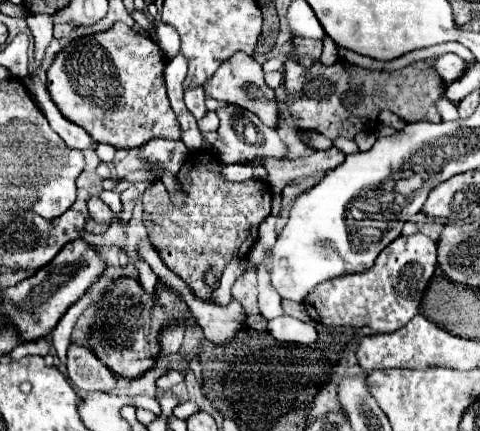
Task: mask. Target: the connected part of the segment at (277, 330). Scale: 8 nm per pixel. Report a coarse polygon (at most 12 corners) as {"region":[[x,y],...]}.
{"region":[[291,316],[269,320],[279,342],[315,344],[317,330]]}

